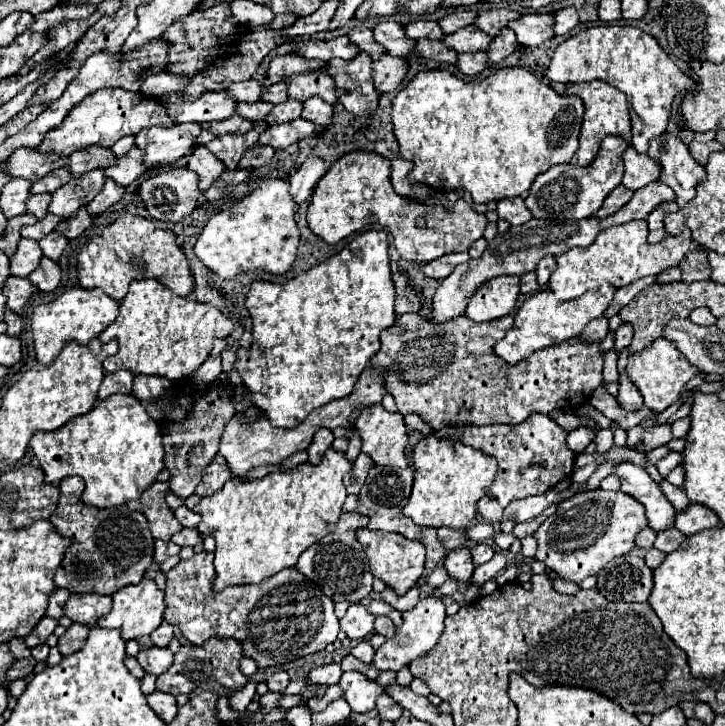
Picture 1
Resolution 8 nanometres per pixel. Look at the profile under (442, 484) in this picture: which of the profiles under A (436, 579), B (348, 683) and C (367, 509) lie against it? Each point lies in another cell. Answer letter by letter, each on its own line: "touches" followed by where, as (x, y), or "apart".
A: apart
B: apart
C: touches (407, 502)

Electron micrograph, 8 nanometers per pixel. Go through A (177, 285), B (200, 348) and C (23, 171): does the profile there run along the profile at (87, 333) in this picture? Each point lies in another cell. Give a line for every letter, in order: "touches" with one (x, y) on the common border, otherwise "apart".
A: touches (101, 290)
B: touches (113, 321)
C: apart

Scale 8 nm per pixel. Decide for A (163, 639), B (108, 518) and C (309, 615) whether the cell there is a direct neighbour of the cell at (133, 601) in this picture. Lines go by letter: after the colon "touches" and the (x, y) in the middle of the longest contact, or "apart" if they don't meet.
A: touches (156, 628)
B: touches (128, 585)
C: touches (165, 604)

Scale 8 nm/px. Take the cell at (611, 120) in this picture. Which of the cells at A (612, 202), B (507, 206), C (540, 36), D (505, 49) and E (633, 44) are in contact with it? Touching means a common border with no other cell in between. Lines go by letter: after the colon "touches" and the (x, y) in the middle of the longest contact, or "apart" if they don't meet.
A: apart
B: apart
C: apart
D: apart
E: touches (619, 90)

